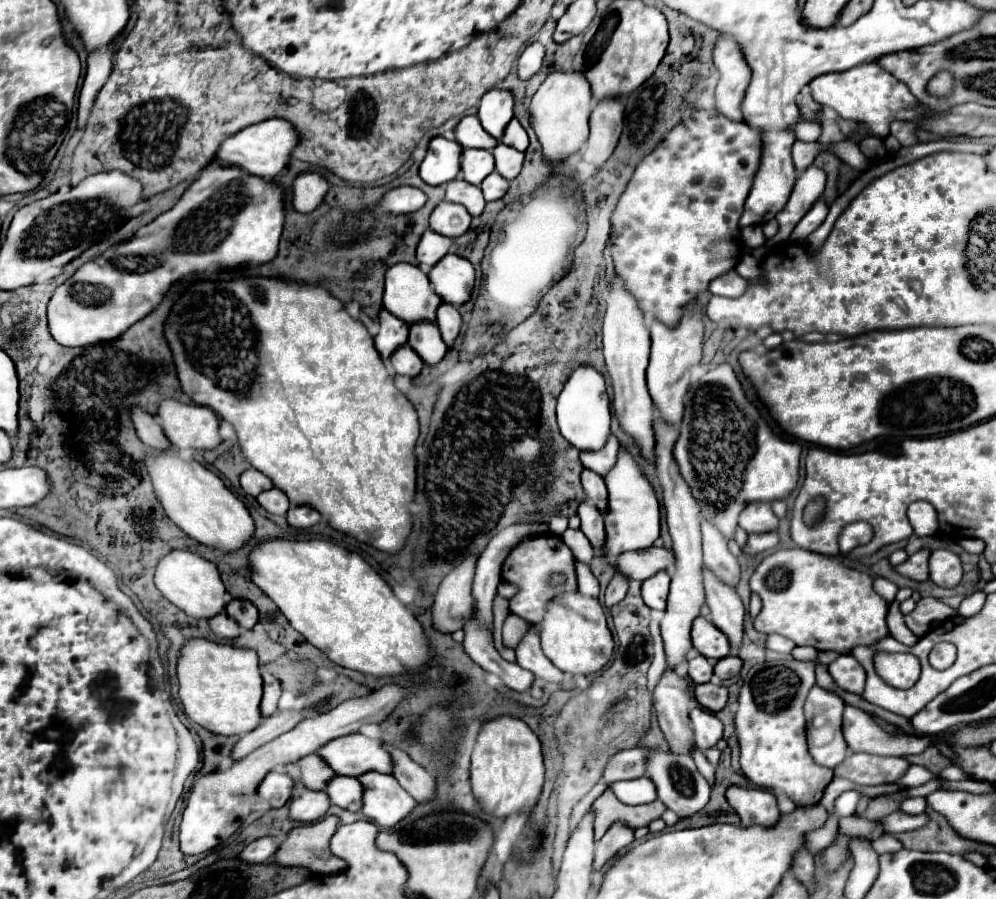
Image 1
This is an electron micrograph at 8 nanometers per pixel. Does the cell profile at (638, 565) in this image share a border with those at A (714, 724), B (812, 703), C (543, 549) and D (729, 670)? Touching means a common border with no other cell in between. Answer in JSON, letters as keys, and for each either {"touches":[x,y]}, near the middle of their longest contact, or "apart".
{"A":"apart","B":"apart","C":"apart","D":"apart"}

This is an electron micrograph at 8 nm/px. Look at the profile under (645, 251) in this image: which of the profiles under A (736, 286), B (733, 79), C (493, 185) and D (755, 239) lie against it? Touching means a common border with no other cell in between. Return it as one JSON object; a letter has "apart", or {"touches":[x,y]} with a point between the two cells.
{"A":{"touches":[719,276]},"B":{"touches":[724,115]},"C":"apart","D":{"touches":[741,237]}}

